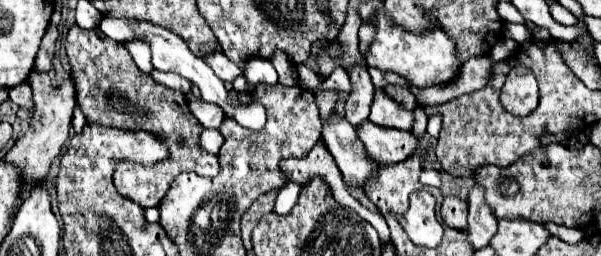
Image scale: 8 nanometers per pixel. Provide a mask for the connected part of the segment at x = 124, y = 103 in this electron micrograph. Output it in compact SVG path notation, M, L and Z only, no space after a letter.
M72 26L64 40L64 46L72 66L76 100L88 122L124 130L146 130L152 134L156 132L156 136L162 138L168 146L168 158L158 162L158 190L118 190L118 194L134 200L144 208L154 208L160 204L172 180L180 172L196 170L196 174L210 178L220 172L218 158L200 146L200 134L204 126L190 114L186 96L178 92L176 102L174 90L152 80L150 76L144 76L124 44L116 44L114 40L108 40L108 36L100 36L98 30L88 32Z

